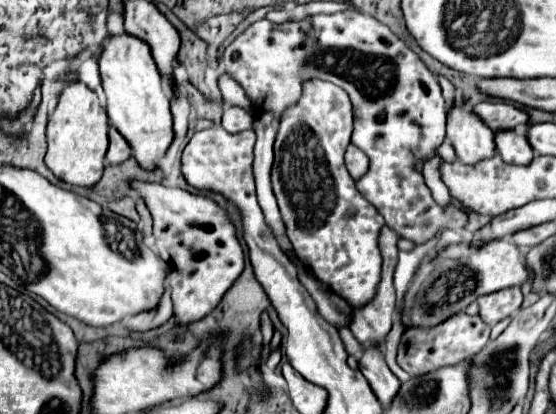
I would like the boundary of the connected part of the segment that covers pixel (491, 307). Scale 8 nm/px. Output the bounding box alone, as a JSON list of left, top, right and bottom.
[477,289,523,325]

